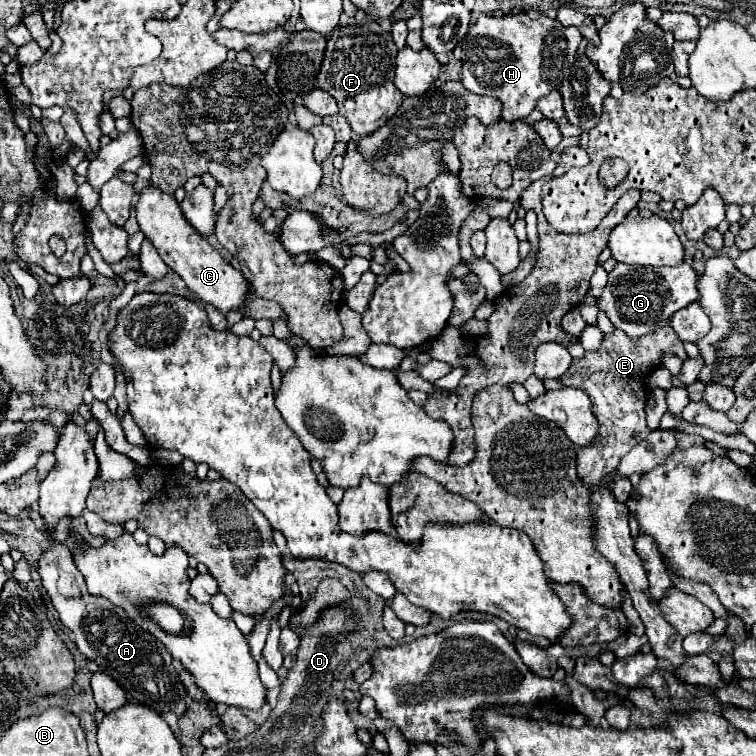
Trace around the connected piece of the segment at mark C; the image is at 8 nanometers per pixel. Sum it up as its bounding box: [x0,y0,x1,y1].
[134,183,248,313]

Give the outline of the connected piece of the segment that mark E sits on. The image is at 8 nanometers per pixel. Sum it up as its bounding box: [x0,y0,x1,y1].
[560,327,688,487]

